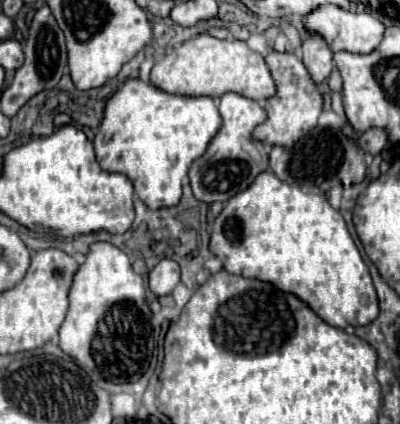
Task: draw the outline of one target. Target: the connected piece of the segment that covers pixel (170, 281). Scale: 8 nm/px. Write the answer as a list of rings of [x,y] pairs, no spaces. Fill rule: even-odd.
[[[161,259],[151,271],[149,271],[149,289],[161,297],[169,295],[175,285],[179,283],[179,265],[169,259]]]

